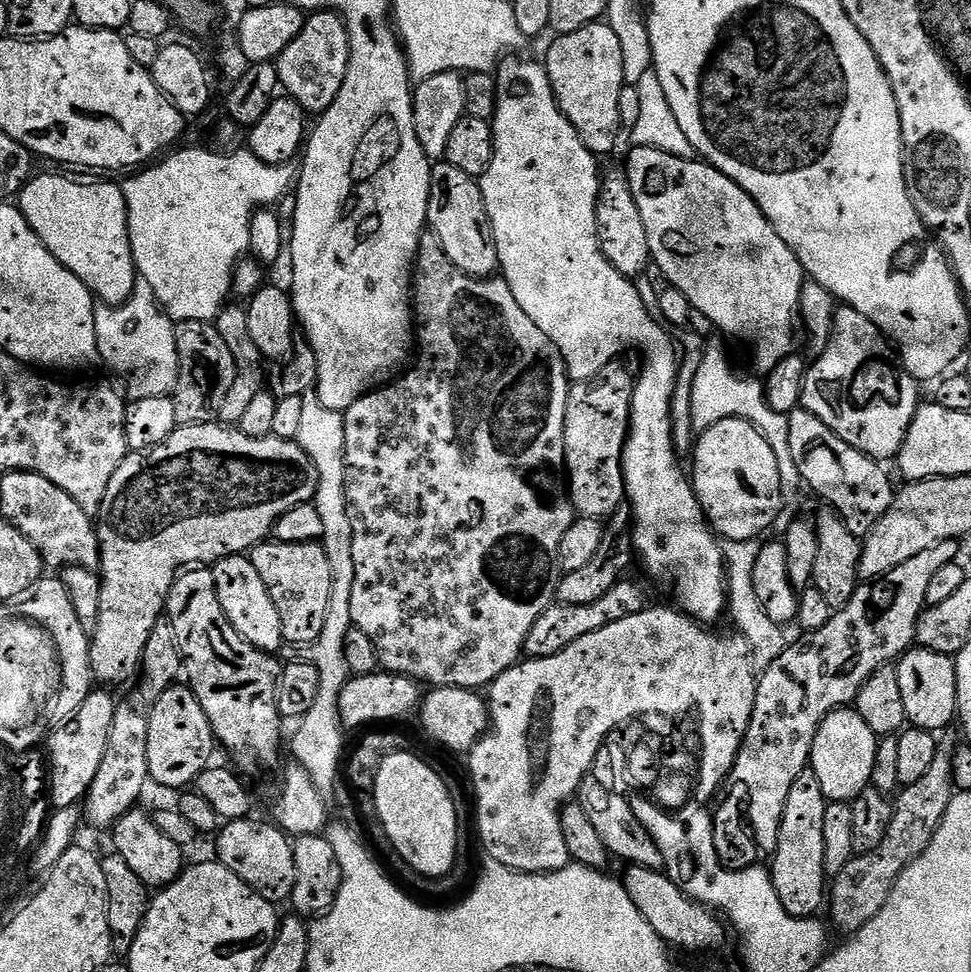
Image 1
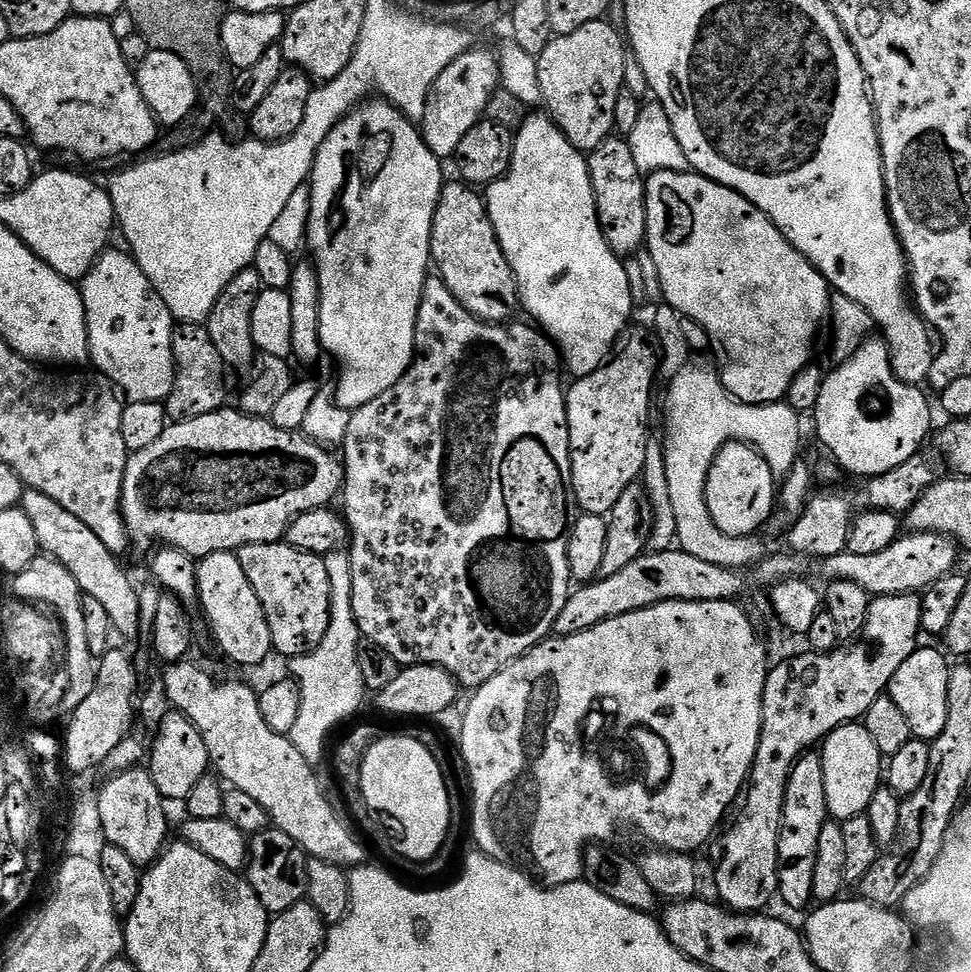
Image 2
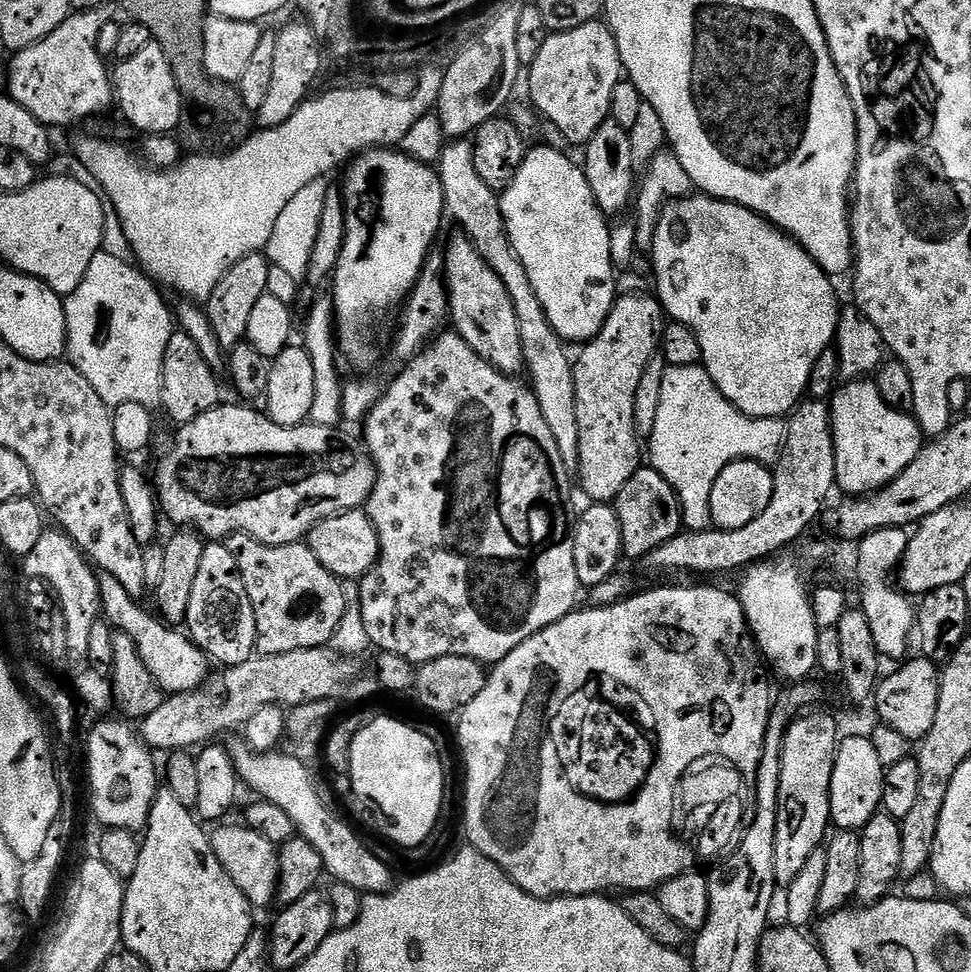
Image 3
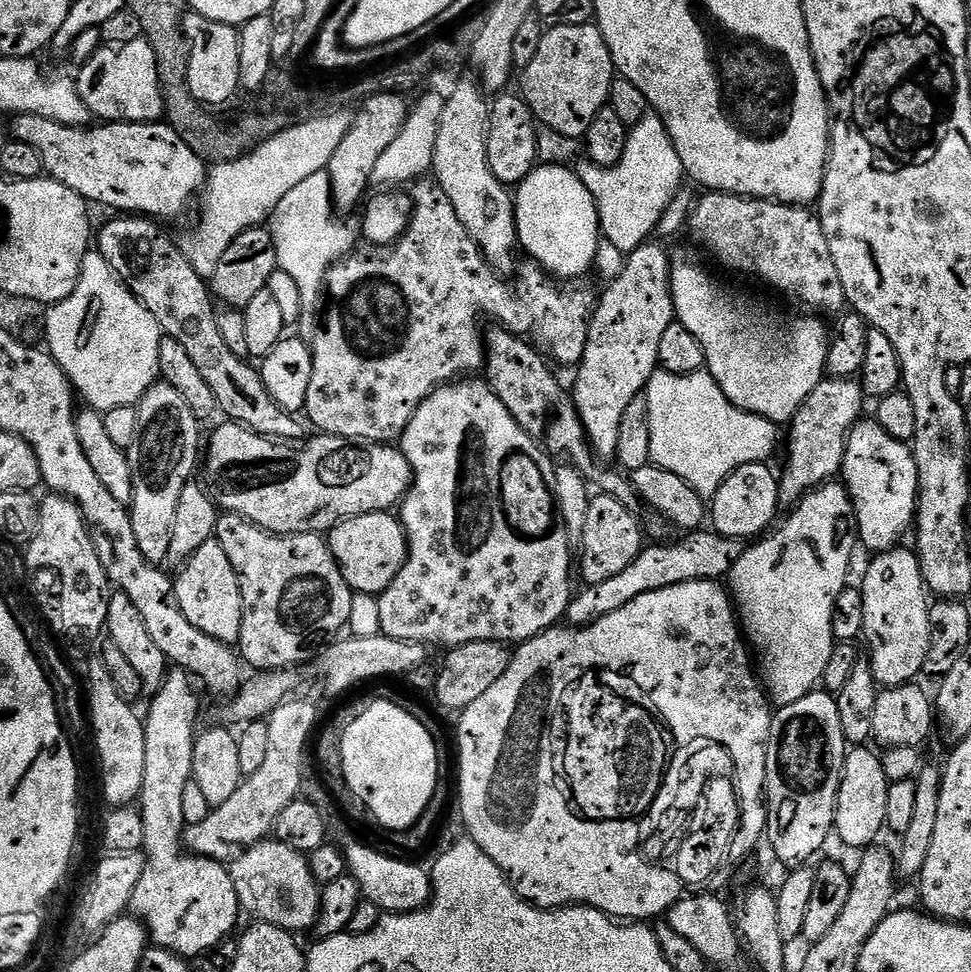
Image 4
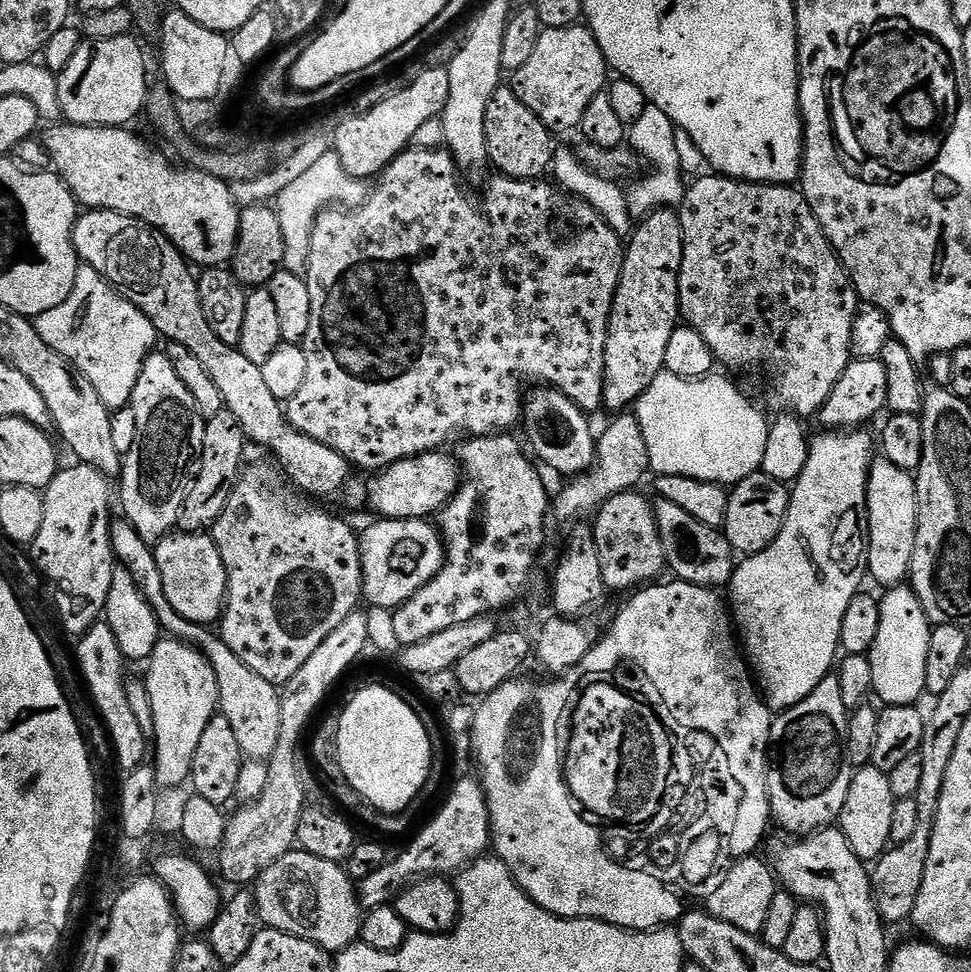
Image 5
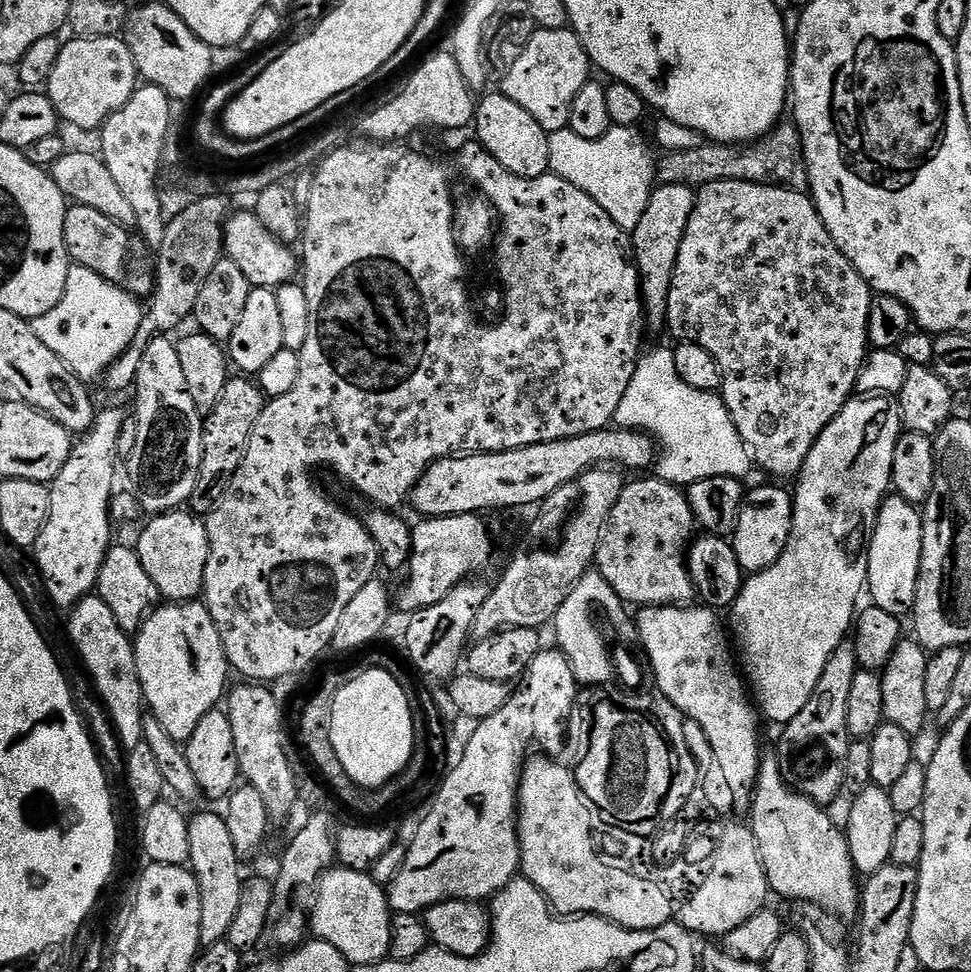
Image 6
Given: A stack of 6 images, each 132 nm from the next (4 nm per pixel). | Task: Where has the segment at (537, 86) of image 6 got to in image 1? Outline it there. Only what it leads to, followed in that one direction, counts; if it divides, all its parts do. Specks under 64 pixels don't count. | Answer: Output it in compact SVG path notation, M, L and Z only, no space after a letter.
M597 22L574 30L569 36L557 35L548 48L548 57L542 60L548 69L550 86L562 114L593 156L603 158L616 148L616 139L622 133L618 114L618 94L624 89L622 50L614 30L607 22Z

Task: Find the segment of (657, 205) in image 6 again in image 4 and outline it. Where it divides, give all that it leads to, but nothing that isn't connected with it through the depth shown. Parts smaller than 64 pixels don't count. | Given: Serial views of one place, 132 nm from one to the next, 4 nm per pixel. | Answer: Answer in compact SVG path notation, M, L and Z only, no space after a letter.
M647 242L640 244L624 260L624 269L608 284L608 289L598 296L596 309L588 322L586 350L582 354L576 372L576 385L571 385L572 401L580 415L582 426L588 435L587 443L601 461L613 459L618 450L619 431L622 414L634 398L647 389L648 379L658 370L658 346L662 343L662 334L666 326L676 320L676 311L672 301L672 266L668 252L660 244Z

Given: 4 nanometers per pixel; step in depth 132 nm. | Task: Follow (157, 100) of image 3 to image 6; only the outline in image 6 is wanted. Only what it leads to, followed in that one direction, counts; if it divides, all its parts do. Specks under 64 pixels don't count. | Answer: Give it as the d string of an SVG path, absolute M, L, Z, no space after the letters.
M120 36L89 40L72 38L65 43L62 54L58 54L58 62L46 85L46 95L56 107L56 115L63 123L65 120L84 132L95 133L112 114L130 102L137 87L138 73L127 39Z

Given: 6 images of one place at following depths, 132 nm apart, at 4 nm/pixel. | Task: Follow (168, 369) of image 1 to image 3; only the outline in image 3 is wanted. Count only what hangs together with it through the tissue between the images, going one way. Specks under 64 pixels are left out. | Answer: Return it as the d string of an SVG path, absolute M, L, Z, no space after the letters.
M102 250L96 255L78 290L74 290L74 294L64 301L68 315L66 356L80 371L82 378L86 378L86 382L98 390L98 398L102 398L102 402L109 406L138 402L155 409L162 401L162 366L166 346L174 331L174 312L160 297L161 289L135 263L127 264L122 257L108 251Z

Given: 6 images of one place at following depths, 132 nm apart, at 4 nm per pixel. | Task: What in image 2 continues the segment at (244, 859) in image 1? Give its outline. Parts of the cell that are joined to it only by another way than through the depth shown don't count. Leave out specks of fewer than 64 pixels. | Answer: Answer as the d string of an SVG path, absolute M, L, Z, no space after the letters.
M269 827L267 832L260 832L251 837L248 846L246 879L249 886L258 894L262 906L270 914L290 910L290 906L305 903L308 895L308 853L290 838L290 834L280 832L276 827Z

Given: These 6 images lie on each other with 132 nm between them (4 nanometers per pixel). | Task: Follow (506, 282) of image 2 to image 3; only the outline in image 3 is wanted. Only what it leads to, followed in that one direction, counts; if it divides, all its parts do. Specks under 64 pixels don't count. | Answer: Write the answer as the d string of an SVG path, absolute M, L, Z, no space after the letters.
M458 234L442 252L444 257L444 282L448 290L448 315L451 327L486 362L490 362L507 376L516 376L525 371L522 354L522 338L518 334L518 314L514 314L514 302L502 284L502 278L488 265L486 258L476 249L471 237Z

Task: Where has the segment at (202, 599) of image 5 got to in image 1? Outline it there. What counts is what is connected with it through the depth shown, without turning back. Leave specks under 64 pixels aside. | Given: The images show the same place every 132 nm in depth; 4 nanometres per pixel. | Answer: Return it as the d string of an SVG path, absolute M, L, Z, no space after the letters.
M244 554L223 556L221 560L211 565L211 570L214 574L218 602L222 602L222 610L226 610L226 618L230 618L230 626L234 626L234 630L238 630L238 634L242 634L242 638L246 638L250 646L263 652L279 653L279 648L285 647L282 618L278 618L278 606L274 606L274 598L270 598L270 590L266 590L266 582L262 582L258 570L254 570L251 559Z

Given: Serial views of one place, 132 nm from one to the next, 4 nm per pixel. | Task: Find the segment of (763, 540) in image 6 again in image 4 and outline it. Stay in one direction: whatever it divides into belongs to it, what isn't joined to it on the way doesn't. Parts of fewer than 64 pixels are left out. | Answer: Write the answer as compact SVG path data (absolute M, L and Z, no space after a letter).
M764 462L743 464L726 478L726 482L722 482L715 496L711 497L710 524L720 535L748 542L763 537L773 527L772 519L775 518L776 511L781 511L782 505L777 473L772 473L768 466Z

